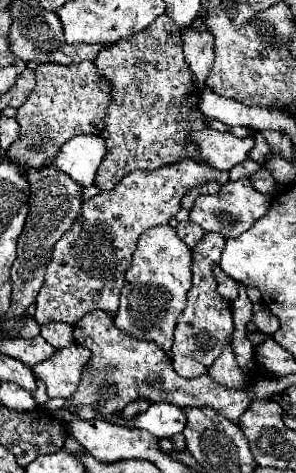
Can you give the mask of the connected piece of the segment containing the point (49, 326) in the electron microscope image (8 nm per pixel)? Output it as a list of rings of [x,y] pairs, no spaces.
[[[45,323],[41,325],[41,335],[45,337],[45,341],[49,341],[55,349],[61,347],[69,347],[73,343],[73,327],[67,323]]]

